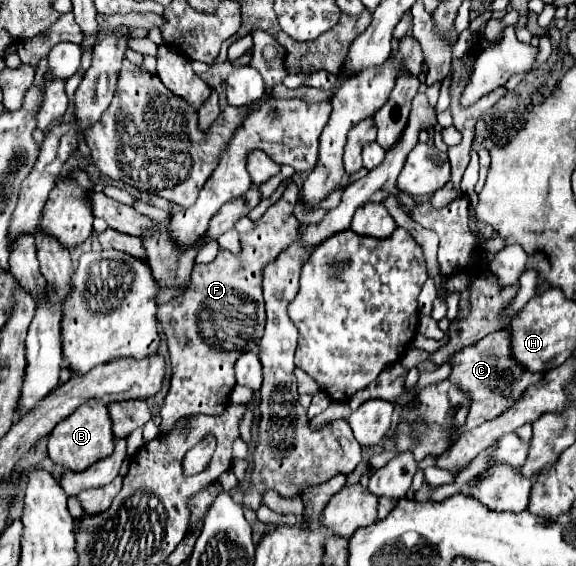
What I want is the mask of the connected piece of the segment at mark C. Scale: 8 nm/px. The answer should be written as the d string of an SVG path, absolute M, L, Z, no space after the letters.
M499 331L499 333L491 333L485 339L481 339L477 345L469 347L469 349L461 349L461 353L457 353L457 357L453 357L453 361L449 361L453 365L453 373L451 373L451 381L461 385L461 389L465 389L471 397L473 397L473 405L469 407L469 415L467 415L467 423L451 433L451 441L455 441L459 437L461 431L465 429L473 429L477 425L481 425L483 421L495 419L497 415L505 413L509 409L509 405L513 405L523 391L529 385L535 385L537 381L541 381L541 373L525 373L523 369L517 369L517 365L509 365L509 333L507 331Z

